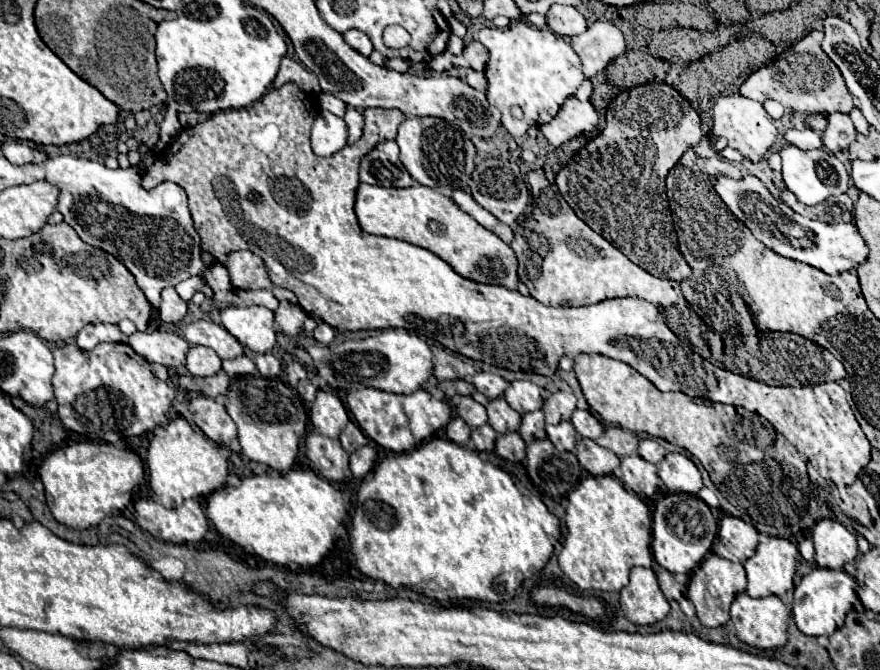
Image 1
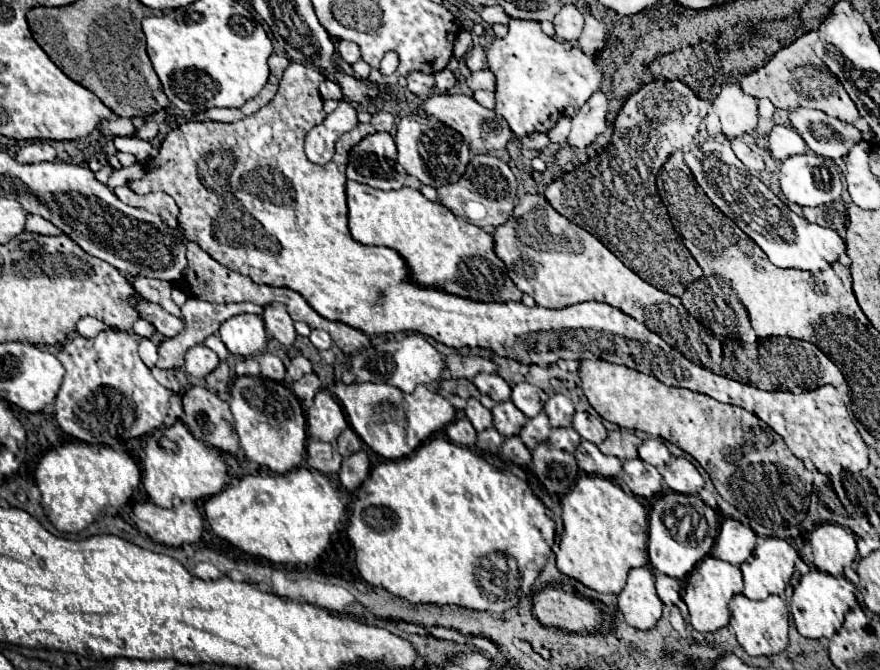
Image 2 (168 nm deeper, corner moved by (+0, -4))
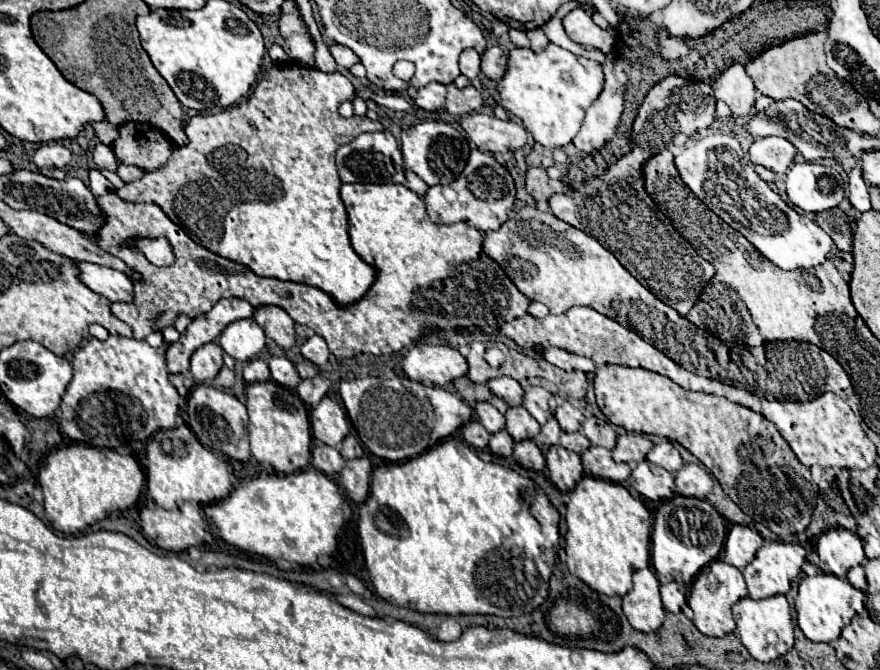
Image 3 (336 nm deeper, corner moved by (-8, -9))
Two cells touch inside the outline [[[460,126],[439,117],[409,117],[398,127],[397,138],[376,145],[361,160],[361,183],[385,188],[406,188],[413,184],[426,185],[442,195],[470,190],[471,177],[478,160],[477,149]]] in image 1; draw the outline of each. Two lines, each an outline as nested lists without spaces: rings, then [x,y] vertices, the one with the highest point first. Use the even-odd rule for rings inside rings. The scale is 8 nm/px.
[[[413,116],[405,118],[399,125],[394,140],[400,149],[401,164],[415,182],[451,196],[457,190],[470,190],[471,177],[478,160],[477,149],[471,139],[460,126],[450,124],[445,119]]]
[[[395,140],[379,143],[361,160],[361,183],[385,188],[406,188],[416,184],[400,161],[400,149]]]

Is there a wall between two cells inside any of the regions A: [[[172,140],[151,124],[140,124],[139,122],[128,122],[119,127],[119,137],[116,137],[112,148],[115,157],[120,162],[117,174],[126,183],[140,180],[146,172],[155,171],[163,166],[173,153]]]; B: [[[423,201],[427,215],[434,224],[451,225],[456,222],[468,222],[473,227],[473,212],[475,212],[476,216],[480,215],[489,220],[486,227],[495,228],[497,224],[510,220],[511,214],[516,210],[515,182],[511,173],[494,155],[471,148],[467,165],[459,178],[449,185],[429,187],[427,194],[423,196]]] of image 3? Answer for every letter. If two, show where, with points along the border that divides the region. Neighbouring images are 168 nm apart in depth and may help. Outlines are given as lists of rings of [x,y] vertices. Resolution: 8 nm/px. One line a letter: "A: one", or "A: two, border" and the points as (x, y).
A: two, border (120, 164), (130, 163), (138, 165), (144, 171)
B: one

